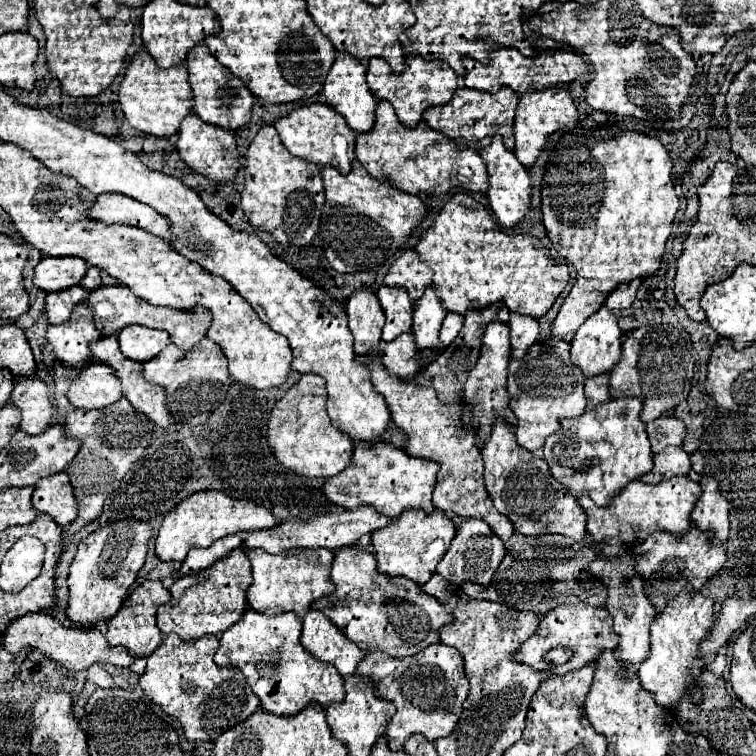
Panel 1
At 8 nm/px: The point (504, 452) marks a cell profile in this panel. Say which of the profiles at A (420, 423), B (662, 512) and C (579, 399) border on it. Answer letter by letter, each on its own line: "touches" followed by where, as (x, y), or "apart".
A: touches (491, 498)
B: touches (585, 513)
C: touches (519, 443)

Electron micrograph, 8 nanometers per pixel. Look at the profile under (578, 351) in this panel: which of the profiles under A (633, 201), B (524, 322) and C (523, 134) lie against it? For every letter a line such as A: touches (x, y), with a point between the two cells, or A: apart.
A: touches (587, 318)
B: apart
C: apart

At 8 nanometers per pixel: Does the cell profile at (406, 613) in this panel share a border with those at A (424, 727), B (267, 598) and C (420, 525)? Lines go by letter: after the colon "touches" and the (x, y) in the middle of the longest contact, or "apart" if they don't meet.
A: touches (402, 658)
B: touches (330, 575)
C: touches (390, 575)

